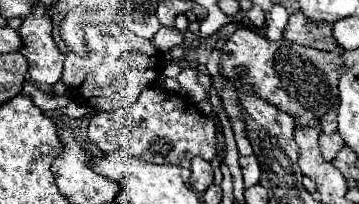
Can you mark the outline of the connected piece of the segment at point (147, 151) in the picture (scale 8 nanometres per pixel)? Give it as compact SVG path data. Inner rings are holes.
M154 87L144 89L138 101L130 107L94 115L88 127L90 141L94 141L104 153L122 147L128 155L148 163L170 163L182 167L190 167L190 159L196 155L206 161L214 159L214 133L214 121L198 113L192 103L182 101L178 95L162 95L160 89Z

